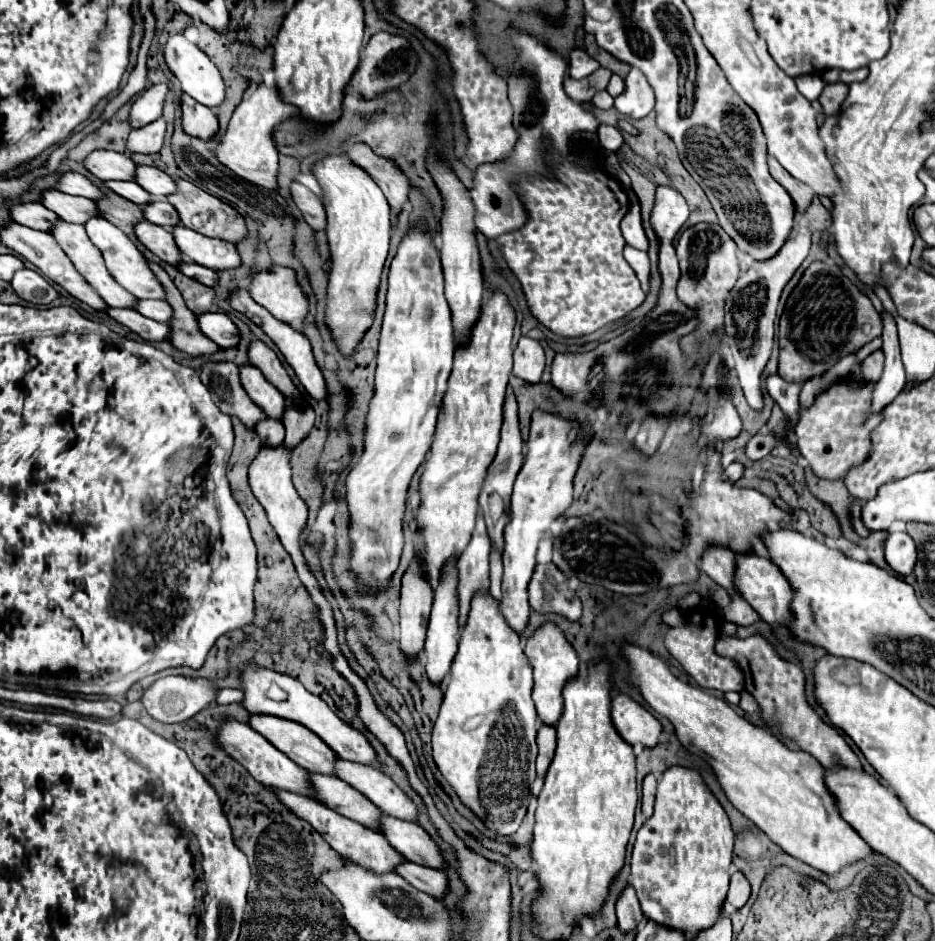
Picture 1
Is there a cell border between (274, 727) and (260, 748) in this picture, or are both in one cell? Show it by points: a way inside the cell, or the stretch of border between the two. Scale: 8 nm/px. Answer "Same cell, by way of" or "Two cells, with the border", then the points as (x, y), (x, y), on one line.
Two cells, with the border (249, 724), (252, 729), (255, 729), (260, 735), (263, 735), (270, 741), (276, 749), (285, 753), (296, 765), (303, 767), (309, 773)

